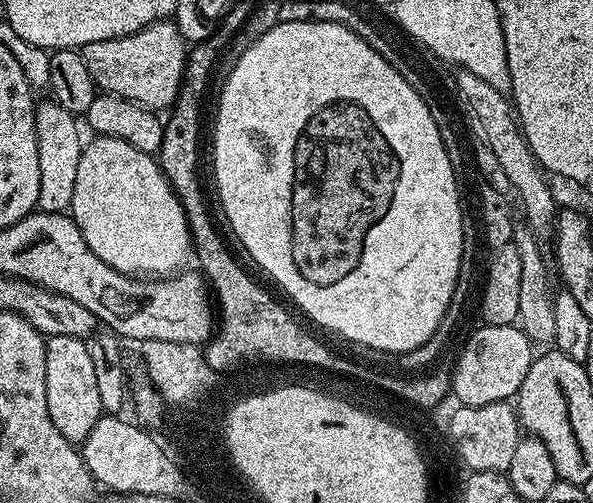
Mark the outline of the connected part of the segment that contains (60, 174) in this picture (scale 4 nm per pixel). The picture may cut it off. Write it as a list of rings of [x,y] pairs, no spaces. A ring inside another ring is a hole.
[[[54,103],[40,104],[36,108],[37,153],[40,160],[41,188],[38,192],[37,207],[43,213],[66,212],[76,183],[77,166],[83,154],[83,138],[79,135],[76,116]]]

